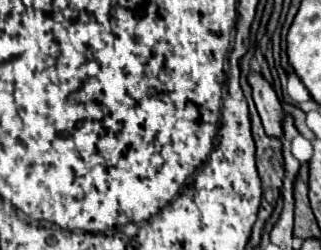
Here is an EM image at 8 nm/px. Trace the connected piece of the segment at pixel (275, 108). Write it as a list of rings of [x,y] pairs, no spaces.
[[[251,73],[249,75],[249,83],[253,87],[253,99],[255,99],[259,117],[263,121],[265,133],[269,137],[283,139],[283,119],[285,119],[285,113],[283,113],[281,101],[277,99],[277,93],[273,91],[273,87],[261,75]]]

